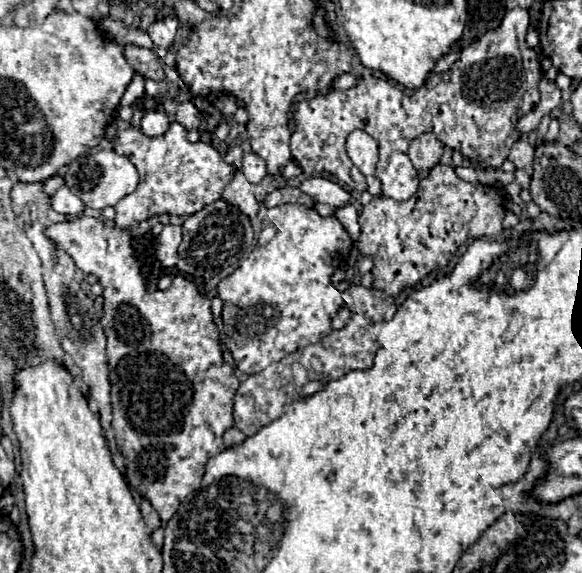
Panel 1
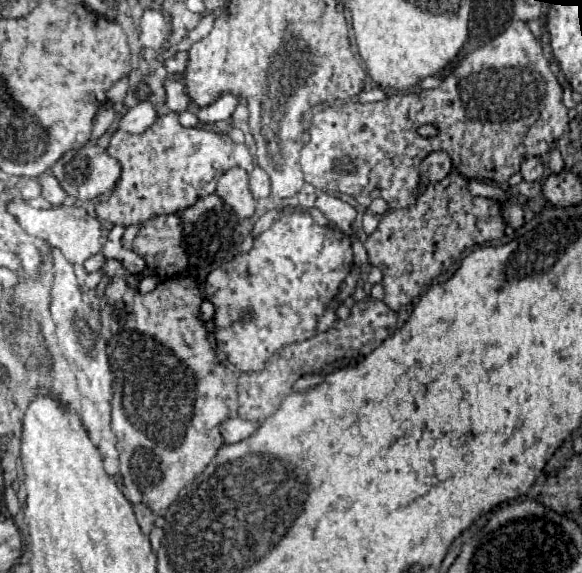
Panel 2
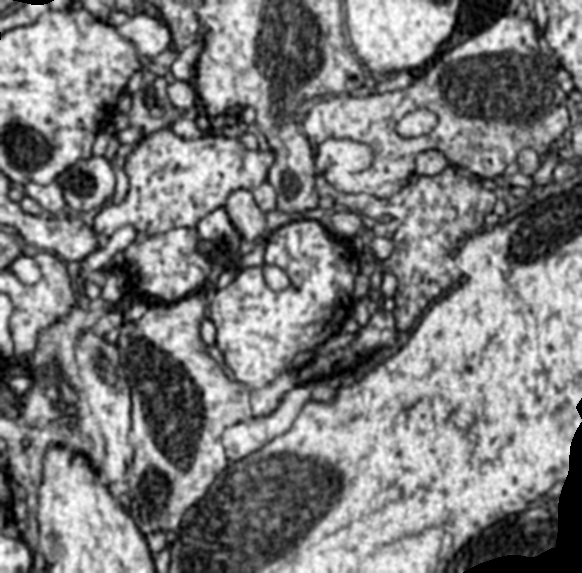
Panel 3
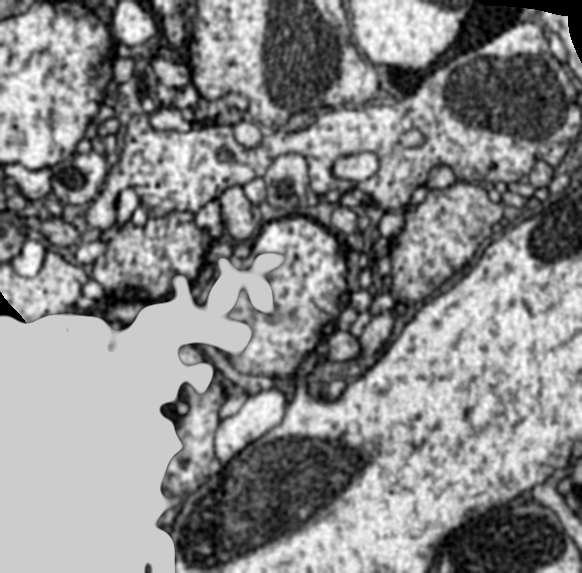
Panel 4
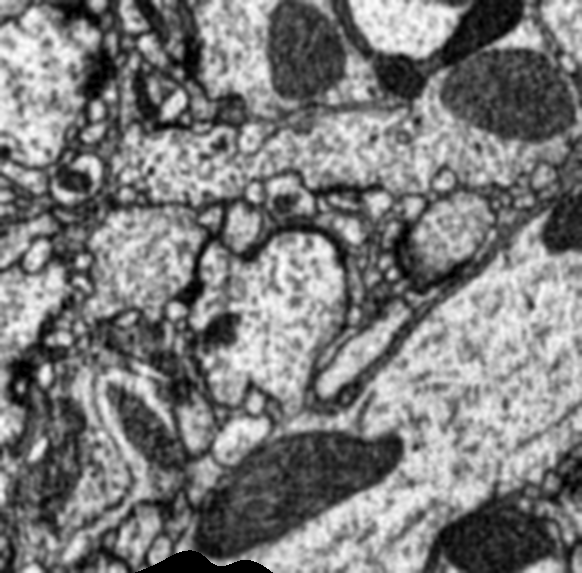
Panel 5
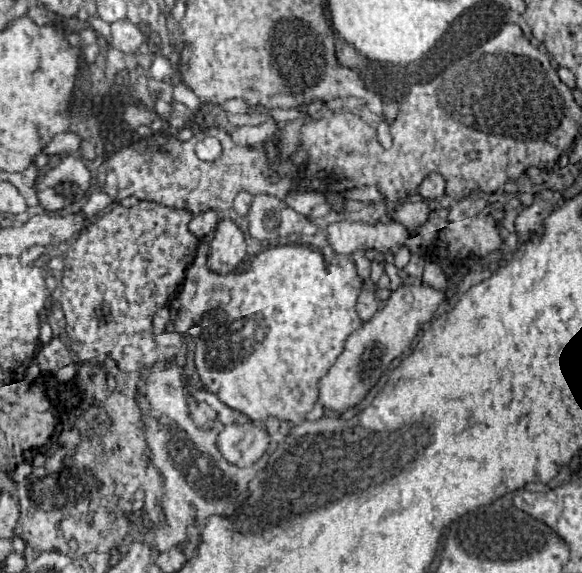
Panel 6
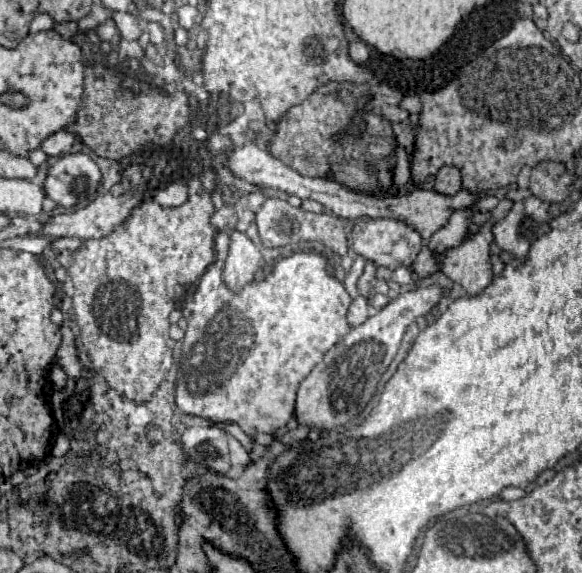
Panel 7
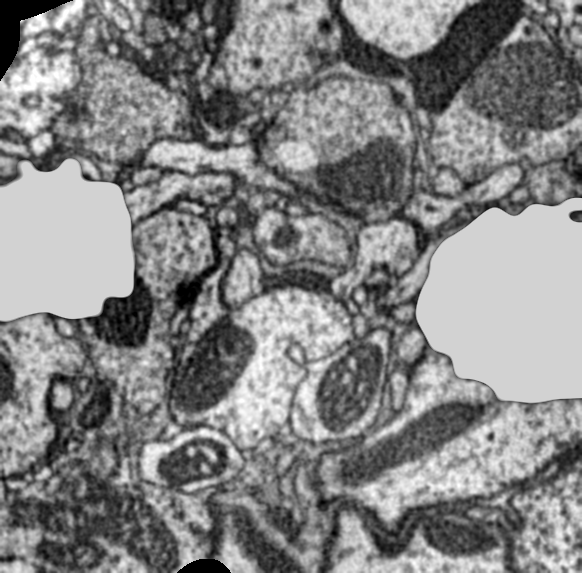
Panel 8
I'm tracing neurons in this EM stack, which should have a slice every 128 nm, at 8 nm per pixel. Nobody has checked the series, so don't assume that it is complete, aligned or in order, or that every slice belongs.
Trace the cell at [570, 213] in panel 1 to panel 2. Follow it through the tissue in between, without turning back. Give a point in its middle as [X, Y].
[566, 190]

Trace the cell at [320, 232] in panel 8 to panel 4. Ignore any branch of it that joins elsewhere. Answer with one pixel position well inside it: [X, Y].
[287, 181]

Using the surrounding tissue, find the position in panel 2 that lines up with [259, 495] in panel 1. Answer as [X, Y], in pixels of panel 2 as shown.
[252, 485]

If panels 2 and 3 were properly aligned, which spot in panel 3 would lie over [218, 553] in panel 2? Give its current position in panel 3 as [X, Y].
[226, 562]

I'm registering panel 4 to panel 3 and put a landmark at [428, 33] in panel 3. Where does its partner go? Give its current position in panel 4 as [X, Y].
[436, 42]

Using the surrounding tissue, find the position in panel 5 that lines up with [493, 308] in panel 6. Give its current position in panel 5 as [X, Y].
[480, 313]

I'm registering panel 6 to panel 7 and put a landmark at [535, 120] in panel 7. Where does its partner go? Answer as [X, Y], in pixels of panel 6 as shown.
[522, 125]

